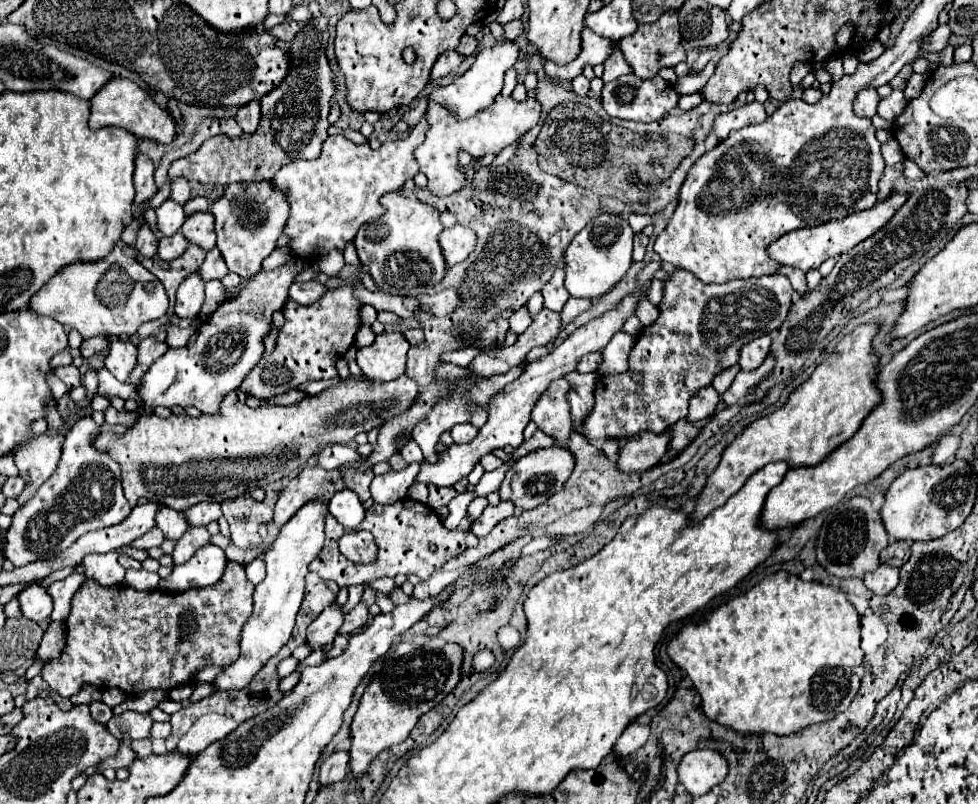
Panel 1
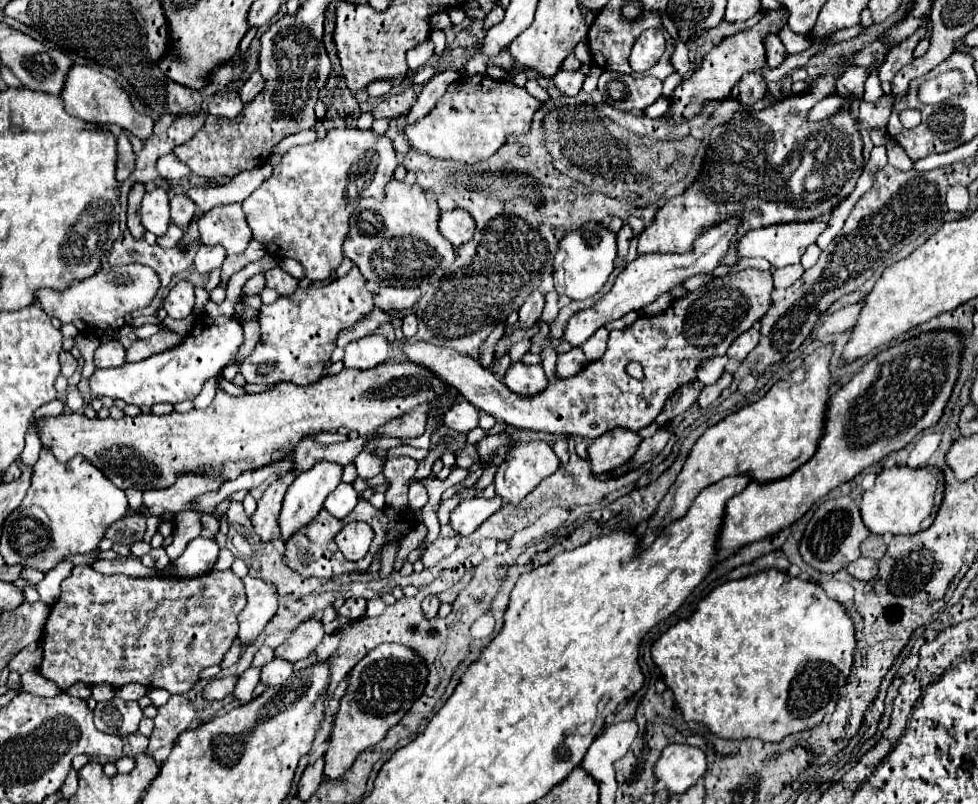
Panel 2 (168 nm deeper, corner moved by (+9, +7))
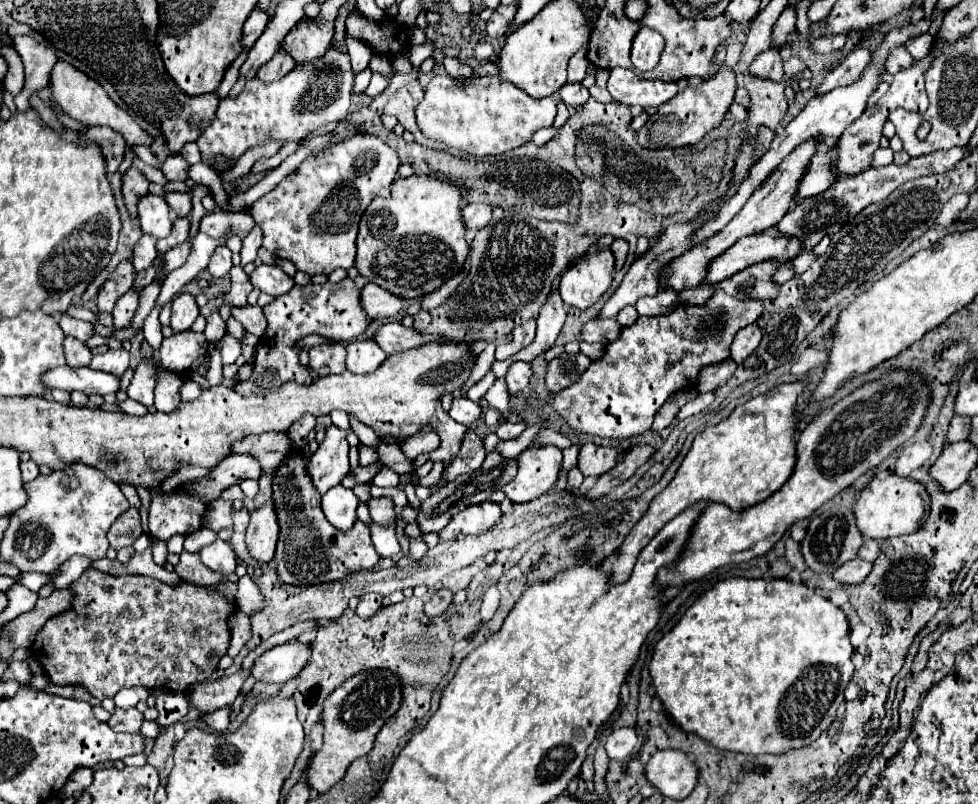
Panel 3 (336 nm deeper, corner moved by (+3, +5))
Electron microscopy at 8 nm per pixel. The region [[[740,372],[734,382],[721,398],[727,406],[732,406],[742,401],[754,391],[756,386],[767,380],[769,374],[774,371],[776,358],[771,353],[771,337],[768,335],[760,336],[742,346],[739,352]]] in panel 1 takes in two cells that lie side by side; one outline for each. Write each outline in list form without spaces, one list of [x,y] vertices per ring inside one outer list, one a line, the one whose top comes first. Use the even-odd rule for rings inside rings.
[[[768,335],[760,336],[760,338],[742,346],[738,365],[741,370],[754,370],[763,364],[769,354],[771,354],[771,337]]]
[[[771,353],[759,368],[749,371],[740,370],[730,388],[721,395],[724,403],[727,406],[732,406],[742,401],[742,398],[753,392],[762,380],[767,380],[769,374],[774,371],[775,366],[776,358]]]

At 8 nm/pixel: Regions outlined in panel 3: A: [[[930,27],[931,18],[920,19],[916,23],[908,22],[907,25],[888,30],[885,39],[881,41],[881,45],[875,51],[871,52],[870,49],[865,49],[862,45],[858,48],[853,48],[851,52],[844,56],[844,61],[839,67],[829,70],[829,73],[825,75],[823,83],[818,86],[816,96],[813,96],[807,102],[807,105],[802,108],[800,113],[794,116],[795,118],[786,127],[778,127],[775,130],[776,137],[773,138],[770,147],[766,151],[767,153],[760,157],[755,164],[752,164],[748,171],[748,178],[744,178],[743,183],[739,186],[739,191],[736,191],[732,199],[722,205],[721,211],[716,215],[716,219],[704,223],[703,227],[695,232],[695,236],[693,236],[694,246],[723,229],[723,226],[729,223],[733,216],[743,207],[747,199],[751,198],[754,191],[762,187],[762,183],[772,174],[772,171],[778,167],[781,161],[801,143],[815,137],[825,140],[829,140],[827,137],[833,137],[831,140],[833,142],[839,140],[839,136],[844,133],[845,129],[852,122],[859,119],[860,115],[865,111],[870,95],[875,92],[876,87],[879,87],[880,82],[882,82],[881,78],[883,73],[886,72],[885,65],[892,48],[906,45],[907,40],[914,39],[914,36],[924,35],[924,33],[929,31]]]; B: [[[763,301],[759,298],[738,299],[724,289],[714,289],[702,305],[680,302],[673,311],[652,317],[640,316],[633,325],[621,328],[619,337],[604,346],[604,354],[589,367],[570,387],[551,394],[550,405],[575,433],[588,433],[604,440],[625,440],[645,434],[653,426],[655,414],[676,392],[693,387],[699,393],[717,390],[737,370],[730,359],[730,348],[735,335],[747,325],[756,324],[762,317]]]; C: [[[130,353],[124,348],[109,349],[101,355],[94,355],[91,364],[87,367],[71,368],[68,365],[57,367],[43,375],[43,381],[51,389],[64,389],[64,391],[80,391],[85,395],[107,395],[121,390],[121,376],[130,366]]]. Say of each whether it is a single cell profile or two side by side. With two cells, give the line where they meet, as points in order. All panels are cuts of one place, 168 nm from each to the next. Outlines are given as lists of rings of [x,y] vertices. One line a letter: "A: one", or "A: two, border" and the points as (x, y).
A: two, border (872, 52), (868, 65), (856, 80), (816, 96)
B: two, border (729, 358), (727, 357), (720, 362), (706, 365), (699, 372), (695, 386)
C: two, border (87, 366), (104, 370), (120, 377)

